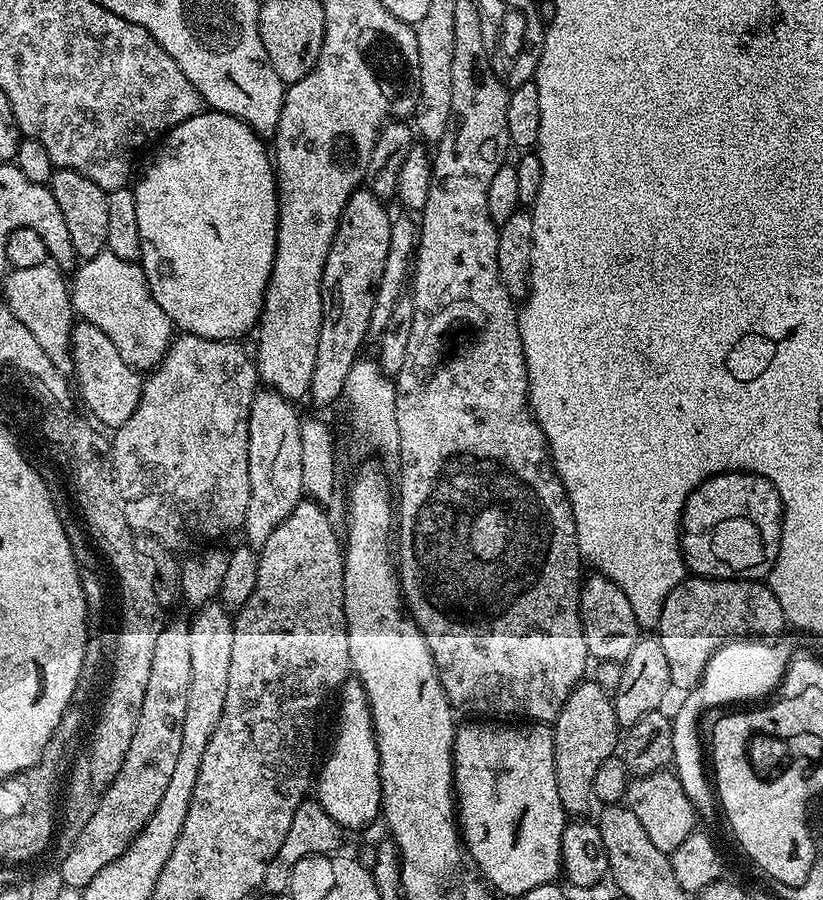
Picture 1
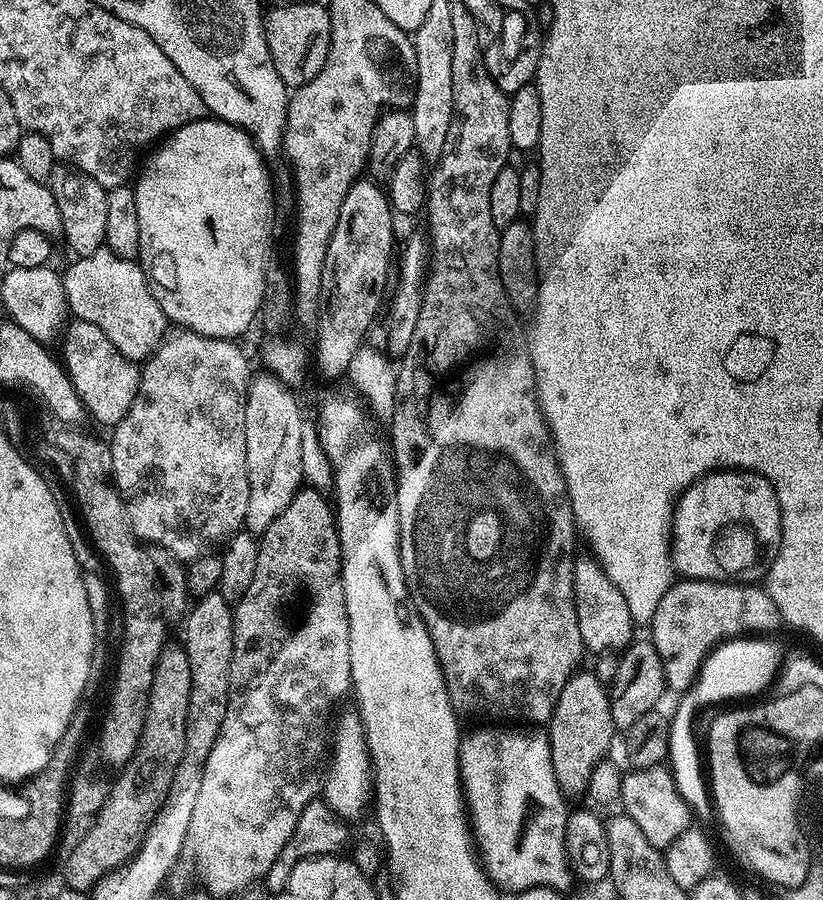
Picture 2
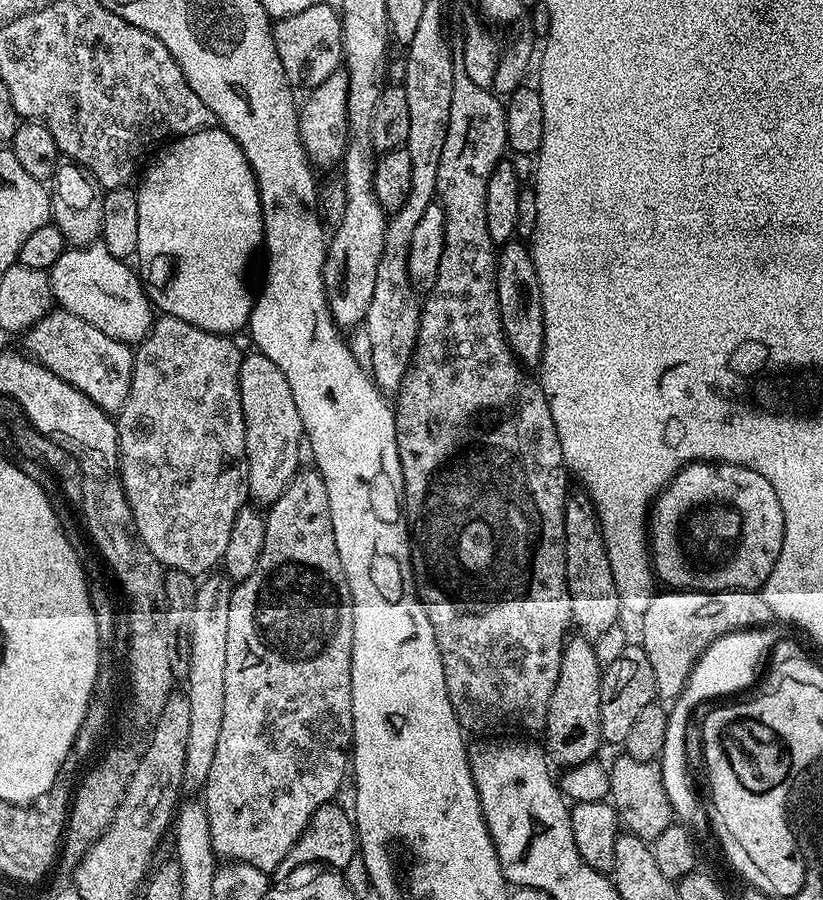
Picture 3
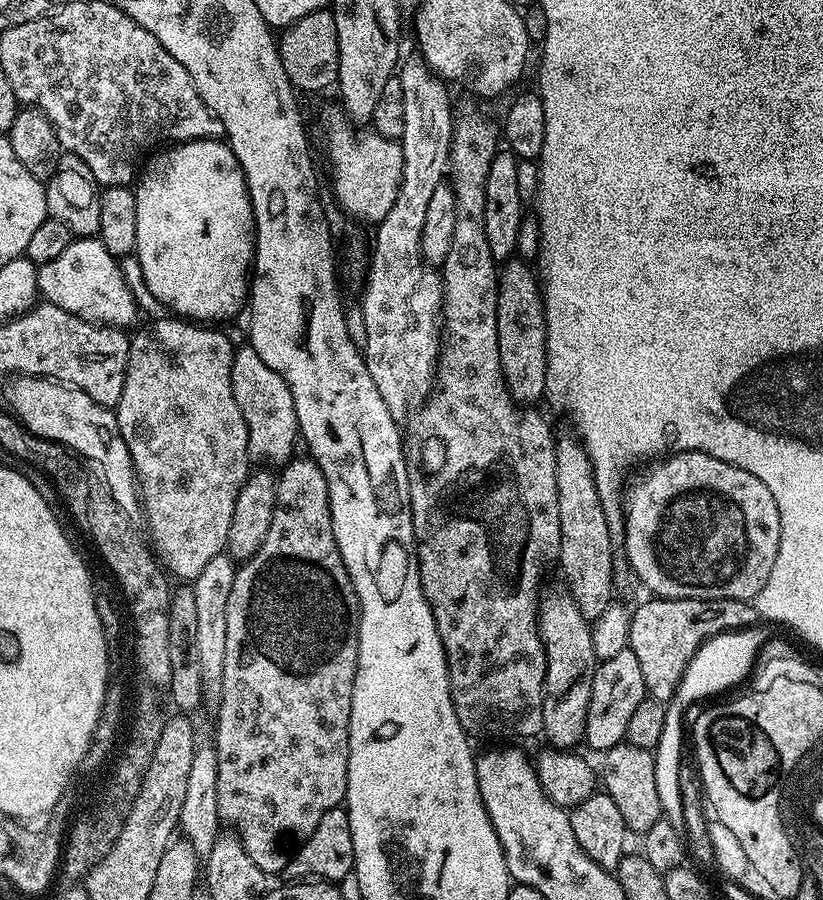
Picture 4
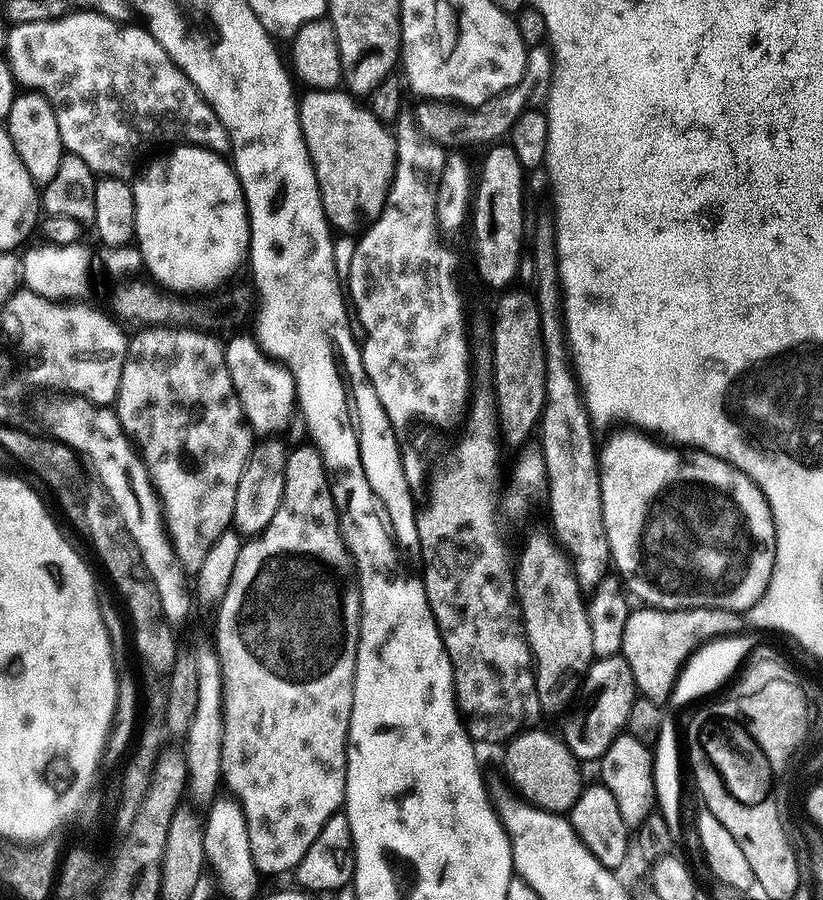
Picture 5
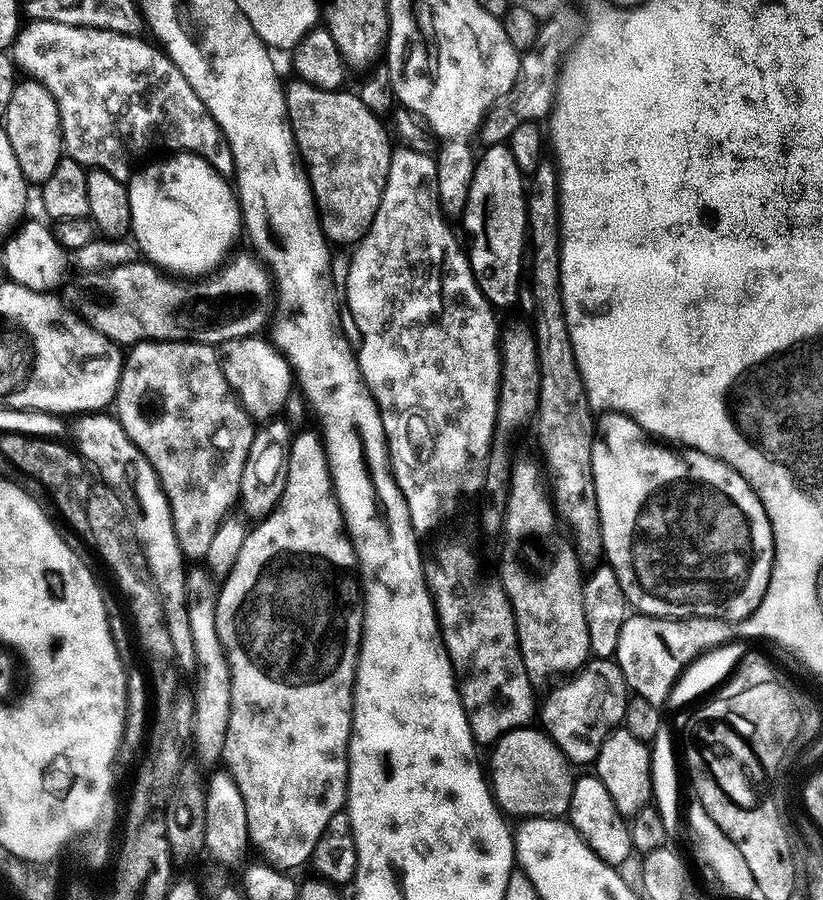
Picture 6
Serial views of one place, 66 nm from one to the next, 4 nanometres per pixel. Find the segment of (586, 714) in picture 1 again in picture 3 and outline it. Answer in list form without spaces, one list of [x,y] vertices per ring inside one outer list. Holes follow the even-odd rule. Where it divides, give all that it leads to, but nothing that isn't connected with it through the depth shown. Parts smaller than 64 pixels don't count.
[[[579,634],[573,635],[564,645],[562,666],[558,670],[558,682],[554,694],[550,694],[550,706],[546,710],[546,726],[542,733],[542,744],[546,755],[553,765],[560,764],[561,769],[573,768],[593,759],[596,751],[602,748],[600,735],[600,674],[602,665],[596,657],[596,649],[591,639]]]

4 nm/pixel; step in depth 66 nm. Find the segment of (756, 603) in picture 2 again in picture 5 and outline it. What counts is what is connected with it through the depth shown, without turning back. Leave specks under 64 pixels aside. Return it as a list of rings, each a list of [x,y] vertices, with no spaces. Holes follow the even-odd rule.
[[[640,606],[629,611],[626,618],[626,634],[622,634],[621,653],[634,674],[637,693],[643,699],[664,706],[669,703],[672,687],[676,685],[681,670],[688,662],[688,657],[707,644],[709,640],[718,640],[721,636],[735,636],[745,627],[746,620],[741,613],[722,610],[721,608],[687,608],[686,610],[662,610]]]

